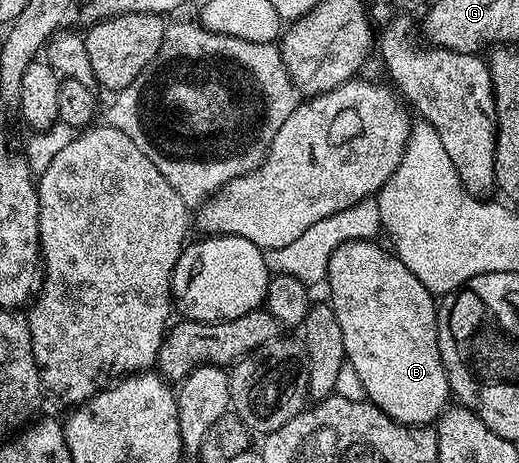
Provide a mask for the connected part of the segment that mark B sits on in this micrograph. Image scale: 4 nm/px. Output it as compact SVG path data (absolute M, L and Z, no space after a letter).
M350 240L342 244L329 258L325 288L331 291L329 303L341 326L346 363L357 372L366 399L399 424L431 426L447 411L453 396L439 353L437 300L394 251L384 248L375 240Z

